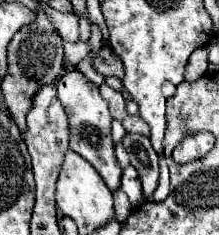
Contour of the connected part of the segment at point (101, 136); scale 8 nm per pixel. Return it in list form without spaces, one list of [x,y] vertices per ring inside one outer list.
[[[68,70],[56,82],[56,88],[58,88],[58,98],[60,98],[60,102],[68,114],[68,120],[70,120],[70,148],[76,154],[80,154],[82,158],[86,158],[88,162],[92,162],[96,172],[102,176],[104,184],[112,192],[116,192],[120,188],[122,168],[114,156],[114,142],[110,136],[112,116],[108,112],[106,100],[98,92],[98,86],[92,84],[90,80],[86,80],[86,76],[80,74],[78,70]]]

